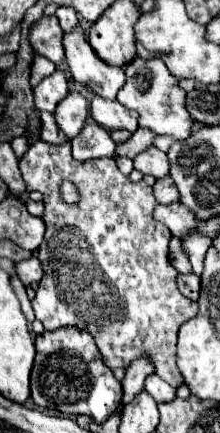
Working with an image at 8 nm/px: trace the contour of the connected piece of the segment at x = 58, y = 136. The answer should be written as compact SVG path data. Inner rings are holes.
M40 113L40 119L42 119L42 141L48 141L48 143L64 143L68 141L68 137L58 129L56 121L54 121L54 113Z

